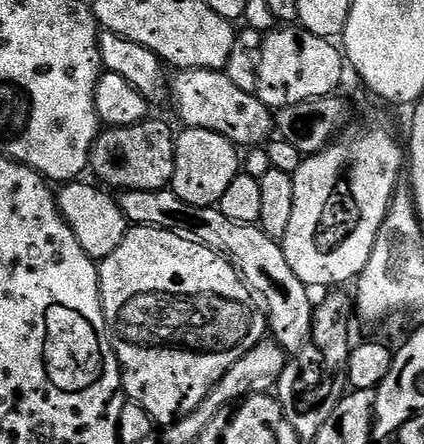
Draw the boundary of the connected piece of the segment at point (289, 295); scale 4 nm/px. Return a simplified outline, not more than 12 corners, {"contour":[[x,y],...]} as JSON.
{"contour":[[174,190],[120,191],[128,225],[224,256],[288,354],[308,347],[312,293],[280,241]]}

